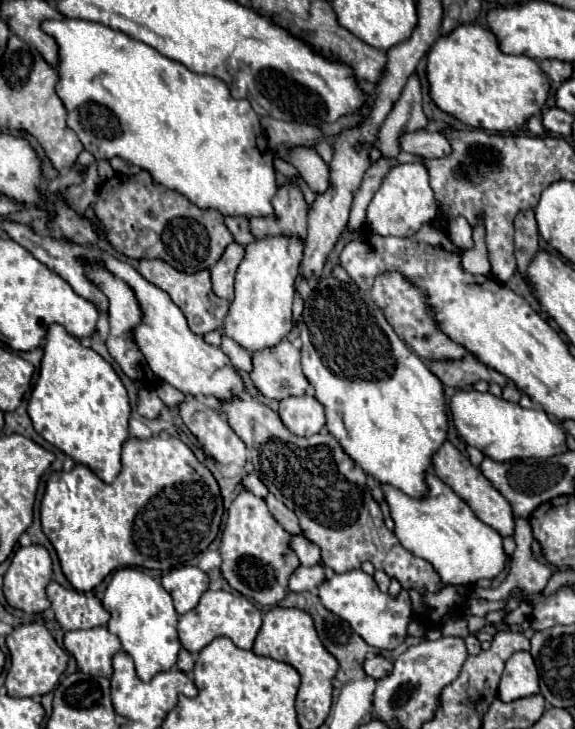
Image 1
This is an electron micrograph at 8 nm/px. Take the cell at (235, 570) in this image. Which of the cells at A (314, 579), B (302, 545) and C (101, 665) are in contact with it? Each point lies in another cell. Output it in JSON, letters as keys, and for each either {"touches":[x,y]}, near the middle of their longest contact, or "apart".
{"A":{"touches":[290,575]},"B":{"touches":[293,551]},"C":"apart"}

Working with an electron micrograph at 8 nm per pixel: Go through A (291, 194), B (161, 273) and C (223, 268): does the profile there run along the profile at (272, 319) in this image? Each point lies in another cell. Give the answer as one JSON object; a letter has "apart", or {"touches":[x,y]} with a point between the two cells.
{"A":{"touches":[280,235]},"B":{"touches":[225,316]},"C":{"touches":[235,274]}}

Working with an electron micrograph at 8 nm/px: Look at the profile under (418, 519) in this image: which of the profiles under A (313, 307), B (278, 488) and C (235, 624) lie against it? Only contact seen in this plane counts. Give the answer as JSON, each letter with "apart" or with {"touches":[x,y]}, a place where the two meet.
{"A":{"touches":[407,493]},"B":{"touches":[419,557]},"C":"apart"}

